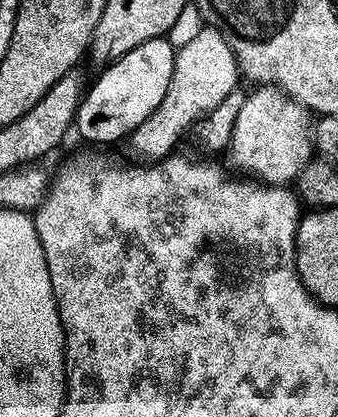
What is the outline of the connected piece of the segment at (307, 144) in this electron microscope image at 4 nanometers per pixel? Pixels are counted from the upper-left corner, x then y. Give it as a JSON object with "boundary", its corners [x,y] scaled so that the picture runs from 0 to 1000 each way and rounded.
{"boundary":[[[757,209],[725,230],[716,266],[707,269],[692,293],[683,345],[669,360],[669,374],[686,384],[698,405],[713,405],[713,417],[754,429],[784,444],[849,446],[873,436],[876,424],[929,376],[926,302],[917,297],[914,264],[896,252],[849,233],[834,216],[814,209]]]}

